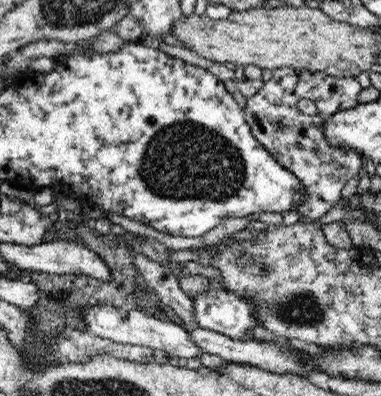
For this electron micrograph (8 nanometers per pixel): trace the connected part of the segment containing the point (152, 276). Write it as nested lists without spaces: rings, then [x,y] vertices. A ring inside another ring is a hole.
[[[145,255],[135,256],[134,260],[135,266],[141,270],[140,281],[154,289],[160,301],[175,311],[183,321],[182,325],[186,331],[190,334],[193,330],[201,328],[195,317],[193,300],[183,293],[170,268]]]

